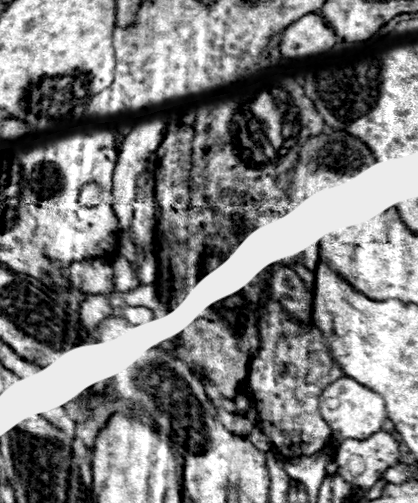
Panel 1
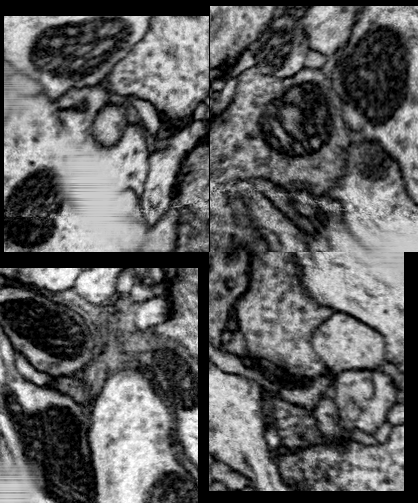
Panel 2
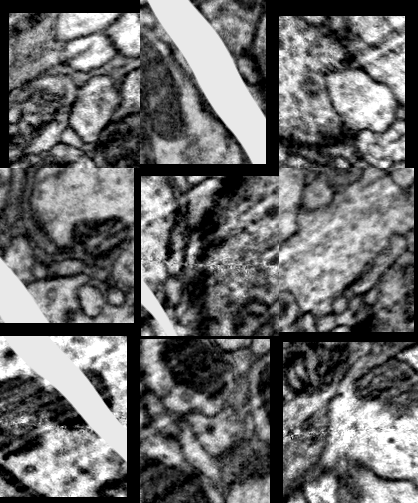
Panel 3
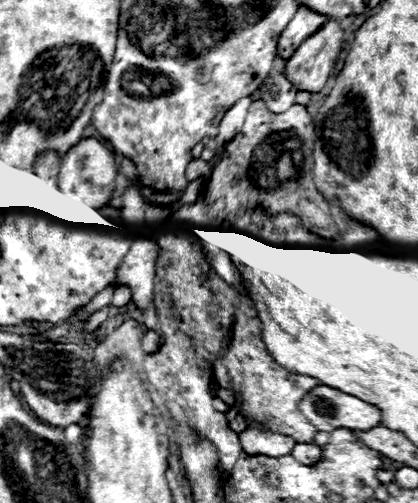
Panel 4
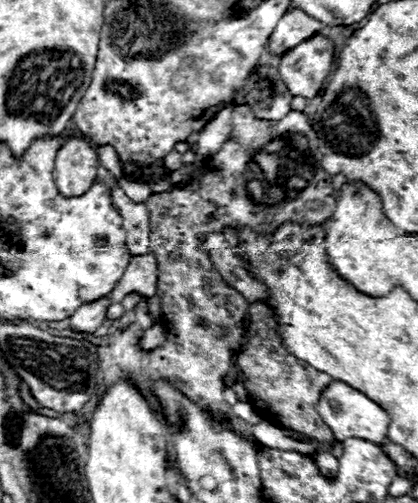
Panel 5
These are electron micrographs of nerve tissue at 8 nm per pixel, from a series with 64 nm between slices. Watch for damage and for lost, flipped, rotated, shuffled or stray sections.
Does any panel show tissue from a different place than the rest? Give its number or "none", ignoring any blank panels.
none

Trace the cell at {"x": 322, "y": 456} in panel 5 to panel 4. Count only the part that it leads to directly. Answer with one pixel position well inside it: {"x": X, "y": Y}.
{"x": 308, "y": 454}

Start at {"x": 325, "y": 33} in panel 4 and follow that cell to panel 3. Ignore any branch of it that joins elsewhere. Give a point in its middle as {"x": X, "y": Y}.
{"x": 98, "y": 100}

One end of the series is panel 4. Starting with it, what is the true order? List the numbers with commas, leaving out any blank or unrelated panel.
4, 5, 2, 1, 3

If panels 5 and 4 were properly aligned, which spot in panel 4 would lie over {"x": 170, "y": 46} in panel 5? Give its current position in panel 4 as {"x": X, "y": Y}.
{"x": 194, "y": 39}

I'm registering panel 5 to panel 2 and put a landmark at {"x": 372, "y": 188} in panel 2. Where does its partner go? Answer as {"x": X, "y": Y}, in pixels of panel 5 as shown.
{"x": 354, "y": 213}

